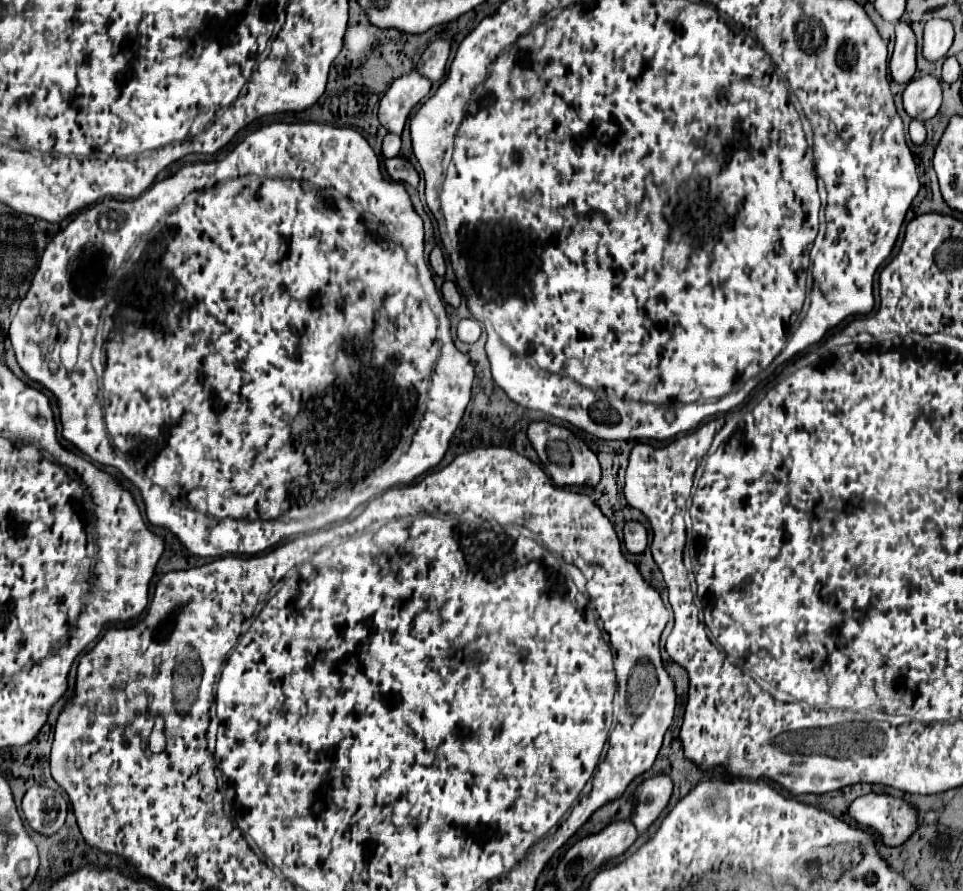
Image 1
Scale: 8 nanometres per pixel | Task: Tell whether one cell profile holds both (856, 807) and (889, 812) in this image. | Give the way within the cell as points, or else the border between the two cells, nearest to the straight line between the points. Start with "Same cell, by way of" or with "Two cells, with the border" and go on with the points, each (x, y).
Same cell, by way of (872, 812)

